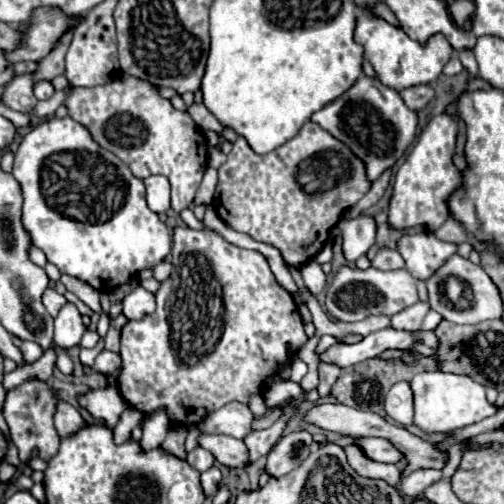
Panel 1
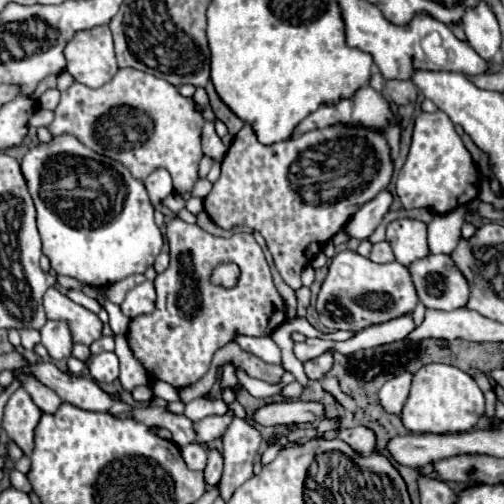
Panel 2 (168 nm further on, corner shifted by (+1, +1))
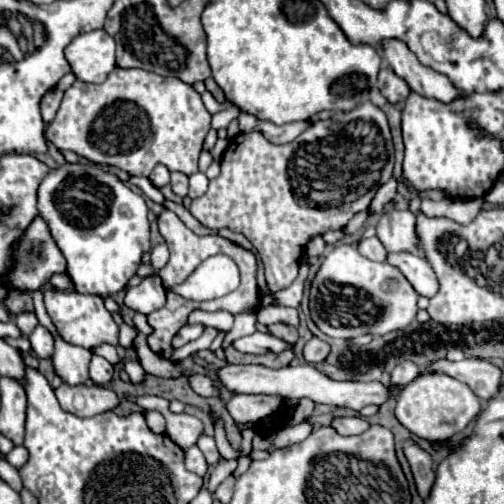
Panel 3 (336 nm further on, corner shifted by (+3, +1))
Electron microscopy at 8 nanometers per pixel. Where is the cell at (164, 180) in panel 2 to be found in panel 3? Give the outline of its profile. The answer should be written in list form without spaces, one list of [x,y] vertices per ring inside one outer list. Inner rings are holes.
[[[157,165],[157,167],[151,171],[149,179],[151,179],[151,183],[153,183],[157,189],[169,185],[169,171],[167,171],[167,167],[165,167],[165,165]]]

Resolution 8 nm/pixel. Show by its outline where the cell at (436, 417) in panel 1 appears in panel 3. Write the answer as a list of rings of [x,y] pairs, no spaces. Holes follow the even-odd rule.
[[[421,373],[407,389],[397,395],[395,417],[413,435],[425,441],[445,441],[457,437],[471,421],[481,413],[481,401],[473,395],[471,387],[445,375],[445,373]]]

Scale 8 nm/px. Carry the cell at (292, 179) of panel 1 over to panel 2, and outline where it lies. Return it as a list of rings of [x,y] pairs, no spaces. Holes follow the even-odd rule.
[[[337,123],[325,129],[309,131],[299,139],[263,145],[251,131],[251,125],[245,125],[235,135],[223,159],[221,177],[217,183],[213,183],[213,189],[203,199],[203,209],[209,219],[221,229],[231,229],[237,225],[257,229],[267,241],[279,275],[293,291],[297,291],[301,287],[303,267],[307,267],[323,249],[323,245],[347,225],[351,215],[355,215],[363,203],[371,201],[389,185],[391,177],[393,161],[383,131]]]

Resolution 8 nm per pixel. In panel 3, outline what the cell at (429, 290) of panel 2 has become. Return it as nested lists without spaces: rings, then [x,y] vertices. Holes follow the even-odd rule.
[[[389,253],[387,263],[395,265],[405,277],[407,281],[413,285],[413,289],[431,299],[433,295],[437,295],[439,291],[439,279],[431,267],[431,263],[425,257],[419,257],[415,253]]]

